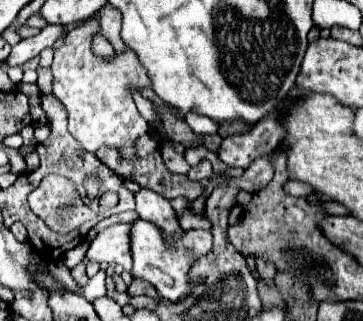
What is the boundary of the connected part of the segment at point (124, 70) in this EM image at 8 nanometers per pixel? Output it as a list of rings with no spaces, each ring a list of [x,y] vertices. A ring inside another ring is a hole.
[[[90,18],[84,26],[74,28],[72,32],[68,32],[68,36],[64,38],[64,44],[60,48],[54,48],[54,62],[52,62],[52,86],[54,86],[54,96],[66,106],[68,110],[68,130],[70,134],[80,142],[82,148],[86,148],[88,152],[96,152],[98,146],[108,144],[108,146],[118,146],[122,150],[122,154],[126,154],[126,158],[130,158],[130,142],[134,142],[134,138],[140,138],[142,134],[148,134],[148,122],[136,112],[136,104],[126,88],[126,84],[134,84],[136,90],[138,86],[148,86],[146,82],[146,72],[142,70],[140,62],[134,58],[132,50],[126,50],[120,56],[114,56],[112,60],[100,60],[92,54],[90,44],[92,44],[92,36],[100,30],[100,20],[98,18]]]

